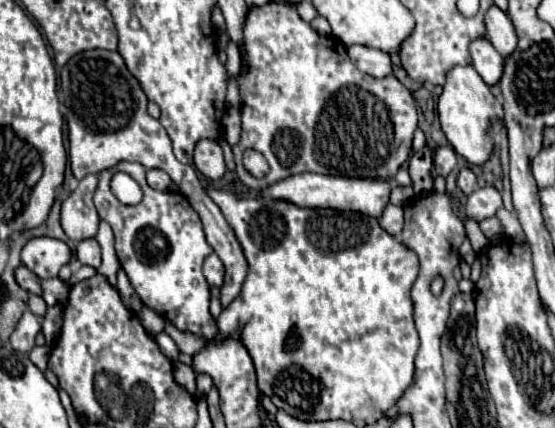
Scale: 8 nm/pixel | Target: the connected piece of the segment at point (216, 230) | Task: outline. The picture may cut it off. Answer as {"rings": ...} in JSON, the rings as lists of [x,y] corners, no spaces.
{"rings":[[[100,48],[84,50],[72,56],[70,62],[62,68],[60,82],[64,92],[68,142],[70,142],[68,152],[74,176],[82,180],[86,174],[98,174],[104,168],[112,168],[120,160],[140,162],[148,170],[152,168],[164,170],[176,182],[178,192],[182,192],[188,198],[190,206],[198,212],[204,224],[204,234],[208,244],[214,248],[214,252],[220,256],[220,260],[226,266],[226,278],[220,302],[222,306],[228,306],[240,294],[246,278],[246,260],[242,248],[232,228],[224,220],[224,214],[202,188],[196,170],[190,164],[182,164],[176,160],[172,152],[172,142],[164,126],[146,112],[148,98],[144,96],[138,80],[128,72],[122,56],[116,50],[114,52]]]}

